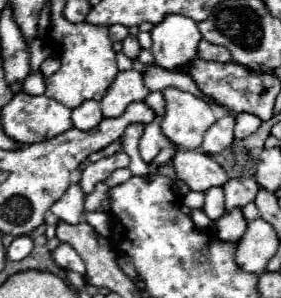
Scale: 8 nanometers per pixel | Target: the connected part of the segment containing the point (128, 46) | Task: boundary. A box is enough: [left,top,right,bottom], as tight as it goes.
[122,35,140,59]

